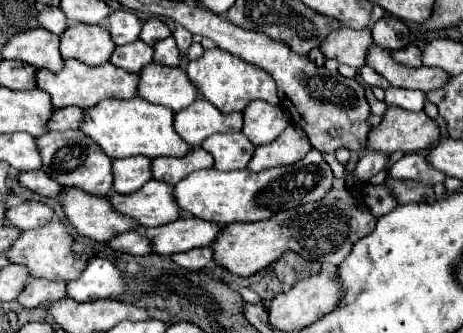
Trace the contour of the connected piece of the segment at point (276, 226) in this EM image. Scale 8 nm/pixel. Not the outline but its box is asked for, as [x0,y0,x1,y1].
[210,182,376,276]

